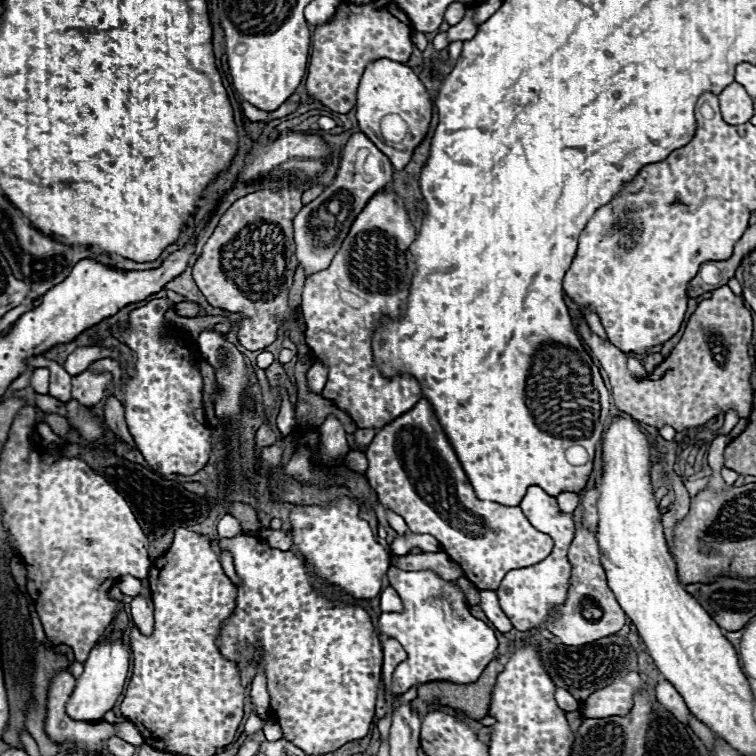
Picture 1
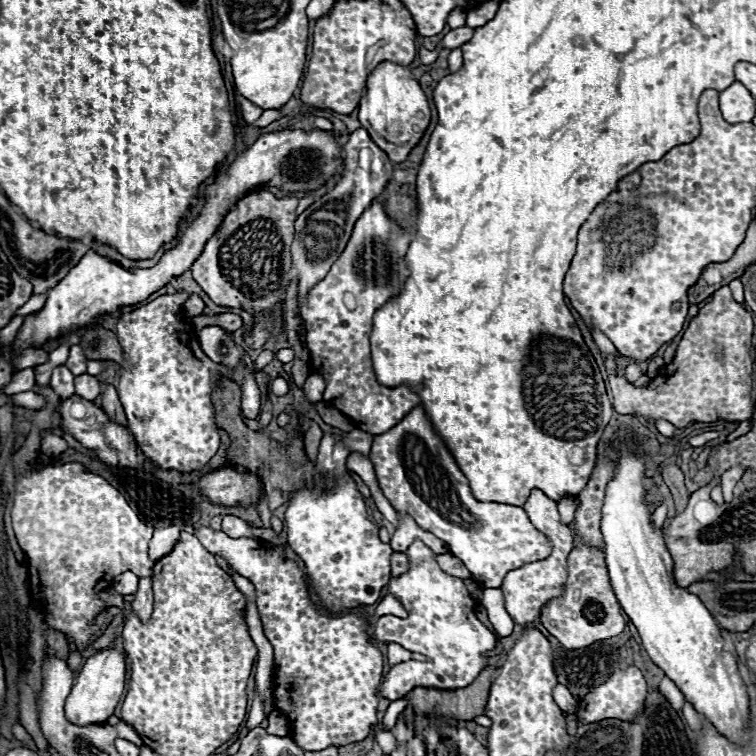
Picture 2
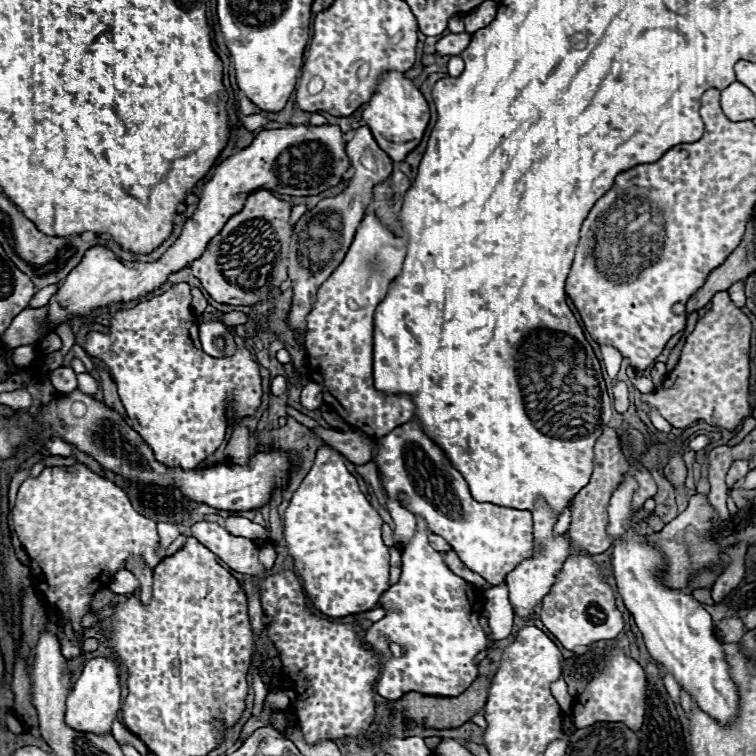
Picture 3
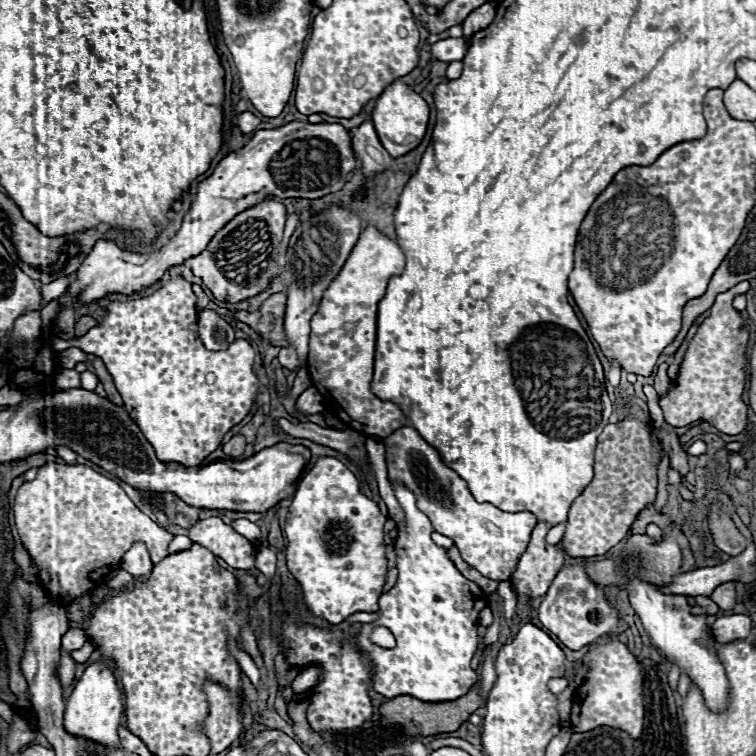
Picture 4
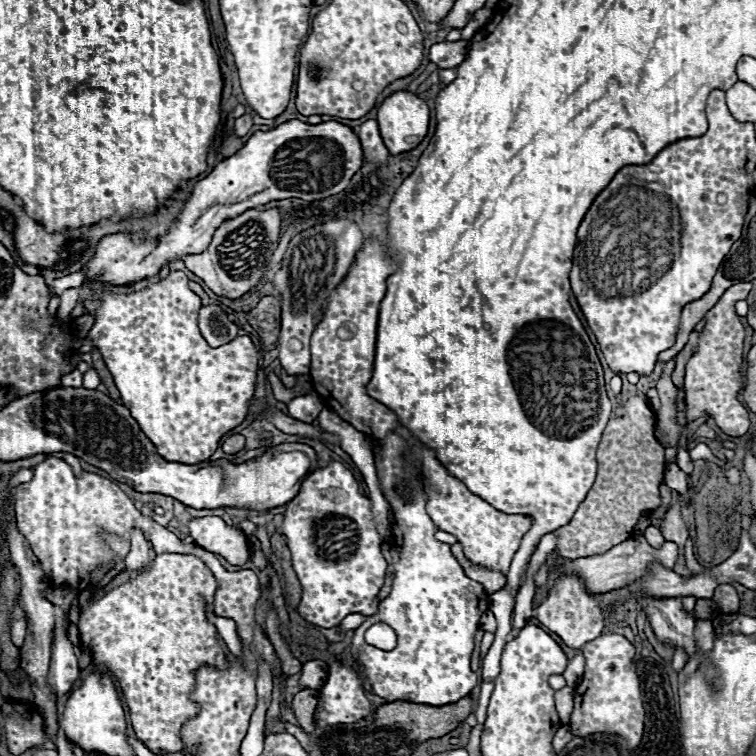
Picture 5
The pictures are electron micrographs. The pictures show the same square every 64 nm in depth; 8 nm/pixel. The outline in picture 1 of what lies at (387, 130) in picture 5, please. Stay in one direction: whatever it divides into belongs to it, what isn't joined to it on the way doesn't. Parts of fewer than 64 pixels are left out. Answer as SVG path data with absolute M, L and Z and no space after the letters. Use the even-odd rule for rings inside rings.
M380 58L380 60L370 62L362 74L362 80L358 86L358 96L356 96L356 118L358 118L360 132L364 132L388 156L394 170L400 172L412 160L416 146L420 146L420 142L428 134L430 118L432 118L432 100L430 100L430 94L426 92L426 88L422 86L422 82L418 80L418 76L412 72L412 68L408 68L402 62ZM388 114L398 114L408 124L408 134L406 134L404 142L398 144L398 148L388 146L378 136L380 120Z

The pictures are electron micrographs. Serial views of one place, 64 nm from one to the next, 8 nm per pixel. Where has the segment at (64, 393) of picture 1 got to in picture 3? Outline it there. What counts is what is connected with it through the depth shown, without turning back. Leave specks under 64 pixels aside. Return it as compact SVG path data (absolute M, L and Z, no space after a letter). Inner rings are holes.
M56 368L50 376L50 382L52 386L60 392L60 394L70 394L74 392L78 386L76 386L76 374L72 368Z

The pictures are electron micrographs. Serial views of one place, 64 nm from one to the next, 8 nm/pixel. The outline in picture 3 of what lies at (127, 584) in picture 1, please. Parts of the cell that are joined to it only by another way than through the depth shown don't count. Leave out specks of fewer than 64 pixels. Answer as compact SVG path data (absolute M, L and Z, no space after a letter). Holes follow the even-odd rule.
M128 570L116 572L112 578L112 584L110 584L110 590L116 594L132 594L138 590L138 578Z

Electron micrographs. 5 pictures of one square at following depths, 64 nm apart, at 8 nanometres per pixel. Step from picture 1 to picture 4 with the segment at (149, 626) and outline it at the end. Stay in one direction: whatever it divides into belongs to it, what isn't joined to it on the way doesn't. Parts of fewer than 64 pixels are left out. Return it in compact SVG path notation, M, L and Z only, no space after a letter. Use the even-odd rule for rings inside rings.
M134 544L126 554L124 560L120 564L120 568L124 568L126 572L134 574L136 578L144 578L152 572L152 562L148 556L148 550L144 548L144 544Z

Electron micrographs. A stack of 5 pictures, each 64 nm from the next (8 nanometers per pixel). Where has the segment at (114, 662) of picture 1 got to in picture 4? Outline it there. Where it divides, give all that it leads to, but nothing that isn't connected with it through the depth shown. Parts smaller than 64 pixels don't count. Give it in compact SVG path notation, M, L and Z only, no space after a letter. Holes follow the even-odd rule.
M94 662L90 664L82 678L76 682L72 694L68 696L66 702L66 716L64 716L64 726L70 734L74 736L84 736L88 740L96 740L100 744L108 744L108 746L120 746L118 742L118 734L116 728L120 724L122 718L122 698L120 698L120 688L116 684L114 672L110 666L102 664L102 662Z

